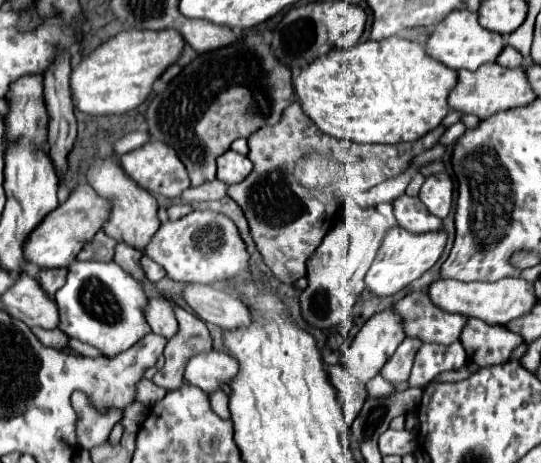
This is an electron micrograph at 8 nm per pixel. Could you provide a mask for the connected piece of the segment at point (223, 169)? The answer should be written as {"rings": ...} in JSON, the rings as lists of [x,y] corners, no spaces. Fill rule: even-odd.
{"rings":[[[232,149],[222,153],[216,159],[216,163],[218,163],[218,179],[228,185],[244,181],[252,171],[252,161],[246,155],[240,155]]]}

